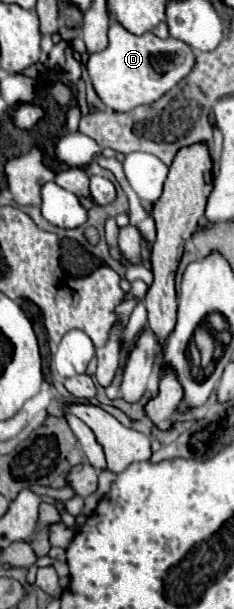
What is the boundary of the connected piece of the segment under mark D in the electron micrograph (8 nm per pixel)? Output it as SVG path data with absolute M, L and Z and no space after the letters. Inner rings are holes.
M118 21L110 23L108 39L110 45L100 53L92 53L86 67L98 97L114 111L130 111L138 105L158 101L164 93L178 85L196 63L192 49L184 45L184 41L174 37L160 39L150 31L144 35L134 35L128 33L128 29L124 29Z

